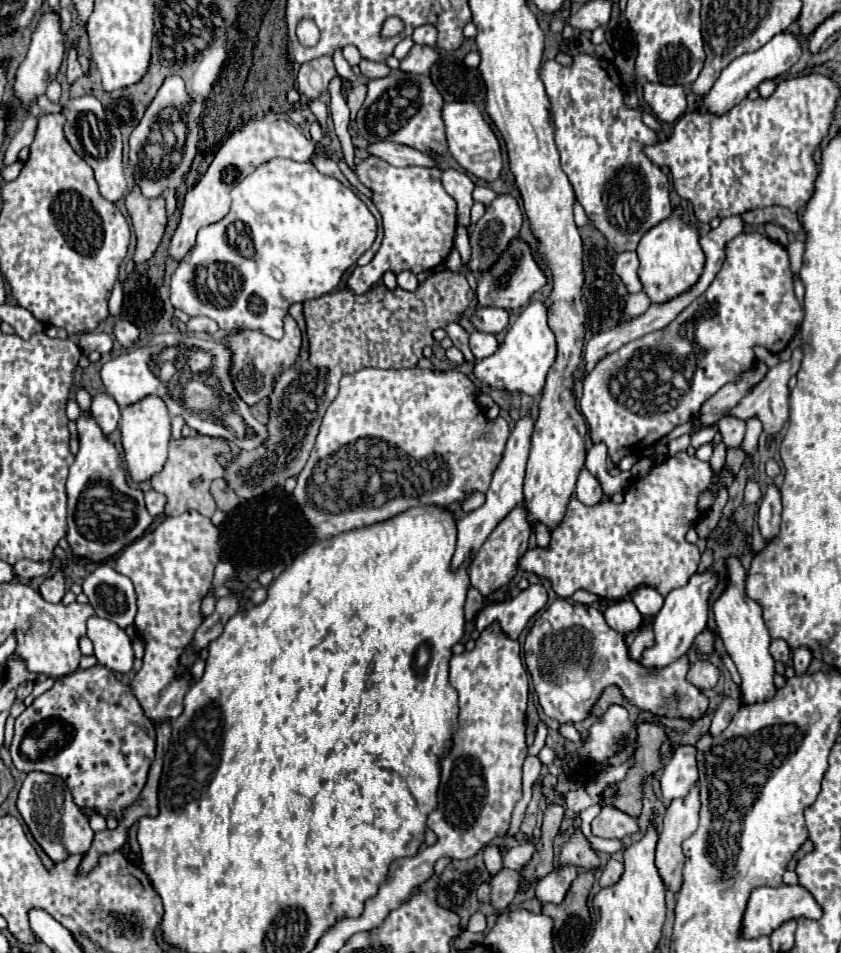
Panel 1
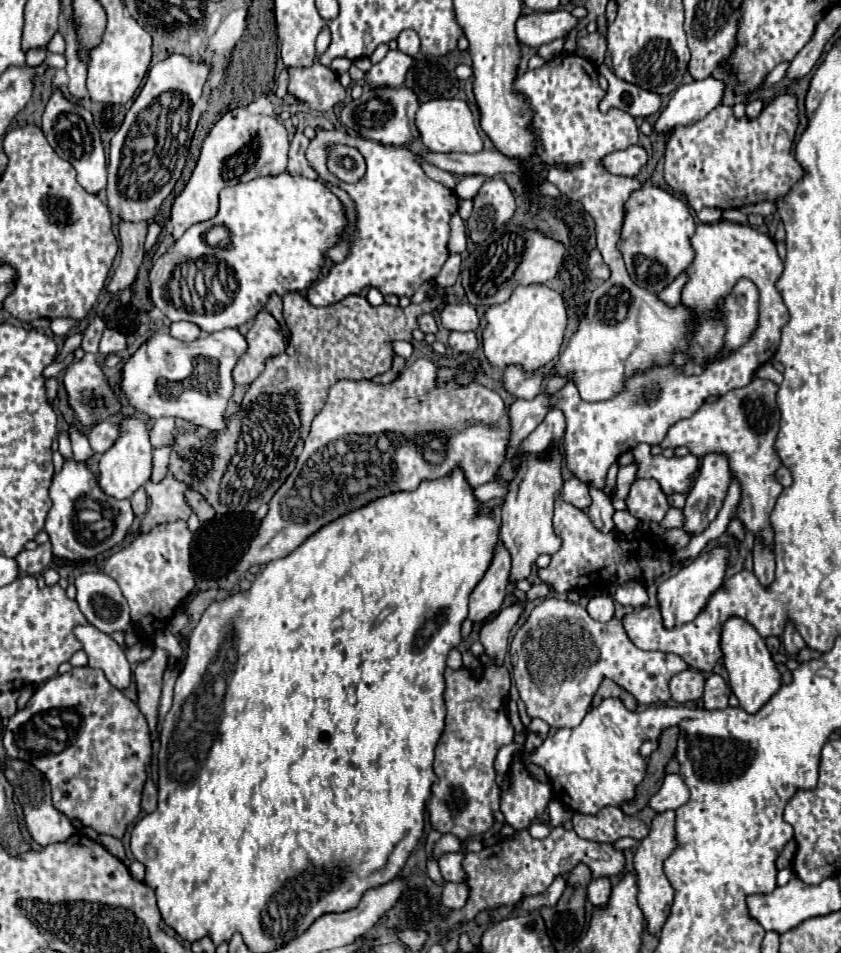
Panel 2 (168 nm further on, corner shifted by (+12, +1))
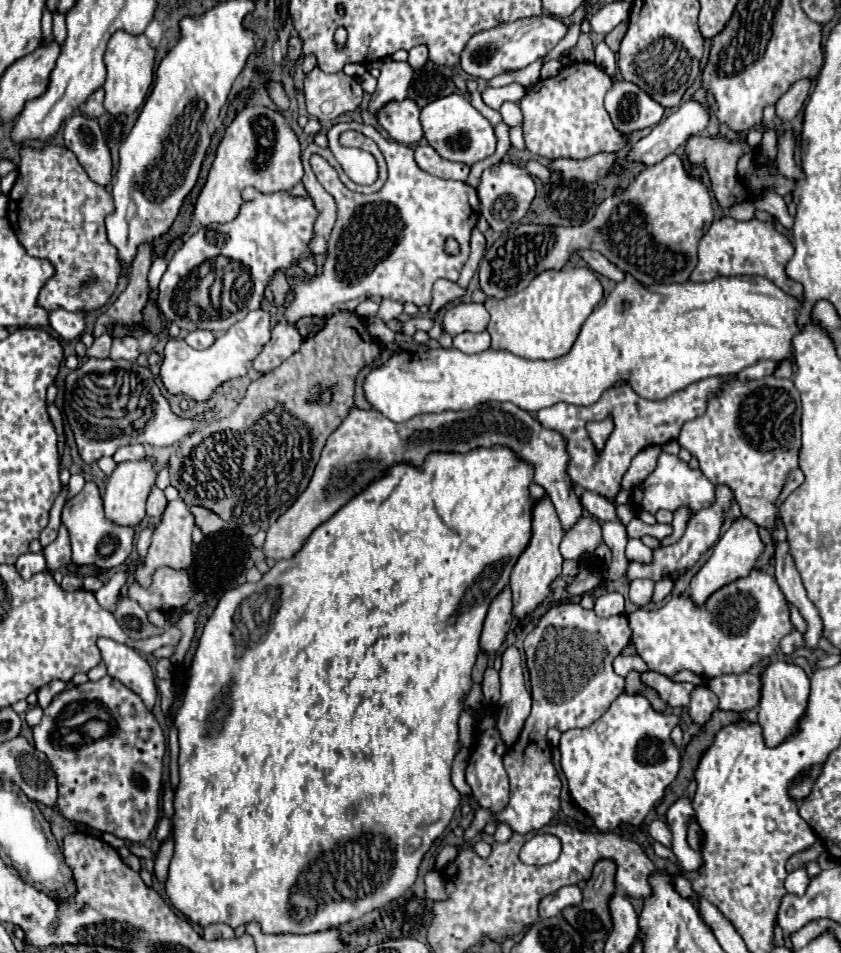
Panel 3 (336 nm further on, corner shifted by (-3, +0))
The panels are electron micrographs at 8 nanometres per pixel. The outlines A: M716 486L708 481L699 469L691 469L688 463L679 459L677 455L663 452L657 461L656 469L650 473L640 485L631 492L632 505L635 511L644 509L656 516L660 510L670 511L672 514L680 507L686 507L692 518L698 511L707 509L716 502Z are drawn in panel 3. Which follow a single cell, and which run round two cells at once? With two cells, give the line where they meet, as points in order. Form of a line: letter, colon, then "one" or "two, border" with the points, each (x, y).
A: one

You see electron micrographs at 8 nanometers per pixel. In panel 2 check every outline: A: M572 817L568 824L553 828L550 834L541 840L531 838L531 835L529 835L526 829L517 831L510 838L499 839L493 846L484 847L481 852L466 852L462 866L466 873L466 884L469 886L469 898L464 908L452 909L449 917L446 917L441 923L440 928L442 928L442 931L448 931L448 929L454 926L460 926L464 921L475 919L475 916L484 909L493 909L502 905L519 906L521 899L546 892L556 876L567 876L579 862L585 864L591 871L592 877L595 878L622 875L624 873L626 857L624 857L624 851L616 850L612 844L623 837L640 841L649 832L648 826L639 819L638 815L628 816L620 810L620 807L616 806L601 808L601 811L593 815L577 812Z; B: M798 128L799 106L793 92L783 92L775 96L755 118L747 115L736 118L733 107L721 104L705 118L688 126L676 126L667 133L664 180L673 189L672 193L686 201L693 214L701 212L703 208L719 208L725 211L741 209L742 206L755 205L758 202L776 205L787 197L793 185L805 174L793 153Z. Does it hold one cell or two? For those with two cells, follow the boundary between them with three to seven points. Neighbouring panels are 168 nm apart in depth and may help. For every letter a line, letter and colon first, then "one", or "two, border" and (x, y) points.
A: two, border (569, 823), (569, 826), (579, 836), (594, 841), (607, 842), (611, 845)
B: one

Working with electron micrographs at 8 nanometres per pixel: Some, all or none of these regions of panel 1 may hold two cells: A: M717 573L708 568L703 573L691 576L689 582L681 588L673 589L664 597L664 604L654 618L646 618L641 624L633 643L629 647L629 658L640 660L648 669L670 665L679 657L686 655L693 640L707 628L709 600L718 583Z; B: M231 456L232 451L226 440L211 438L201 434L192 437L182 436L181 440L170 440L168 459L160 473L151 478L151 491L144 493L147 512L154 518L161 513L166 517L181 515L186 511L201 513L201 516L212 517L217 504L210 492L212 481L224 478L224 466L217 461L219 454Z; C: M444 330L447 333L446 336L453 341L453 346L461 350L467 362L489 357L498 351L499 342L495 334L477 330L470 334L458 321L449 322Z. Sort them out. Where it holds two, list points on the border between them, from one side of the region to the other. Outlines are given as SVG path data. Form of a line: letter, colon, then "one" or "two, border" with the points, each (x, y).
A: two, border (654, 618), (654, 642), (642, 653), (640, 659)
B: two, border (152, 490), (157, 490), (164, 496), (164, 512)
C: two, border (470, 334), (468, 337), (468, 347), (474, 359)

